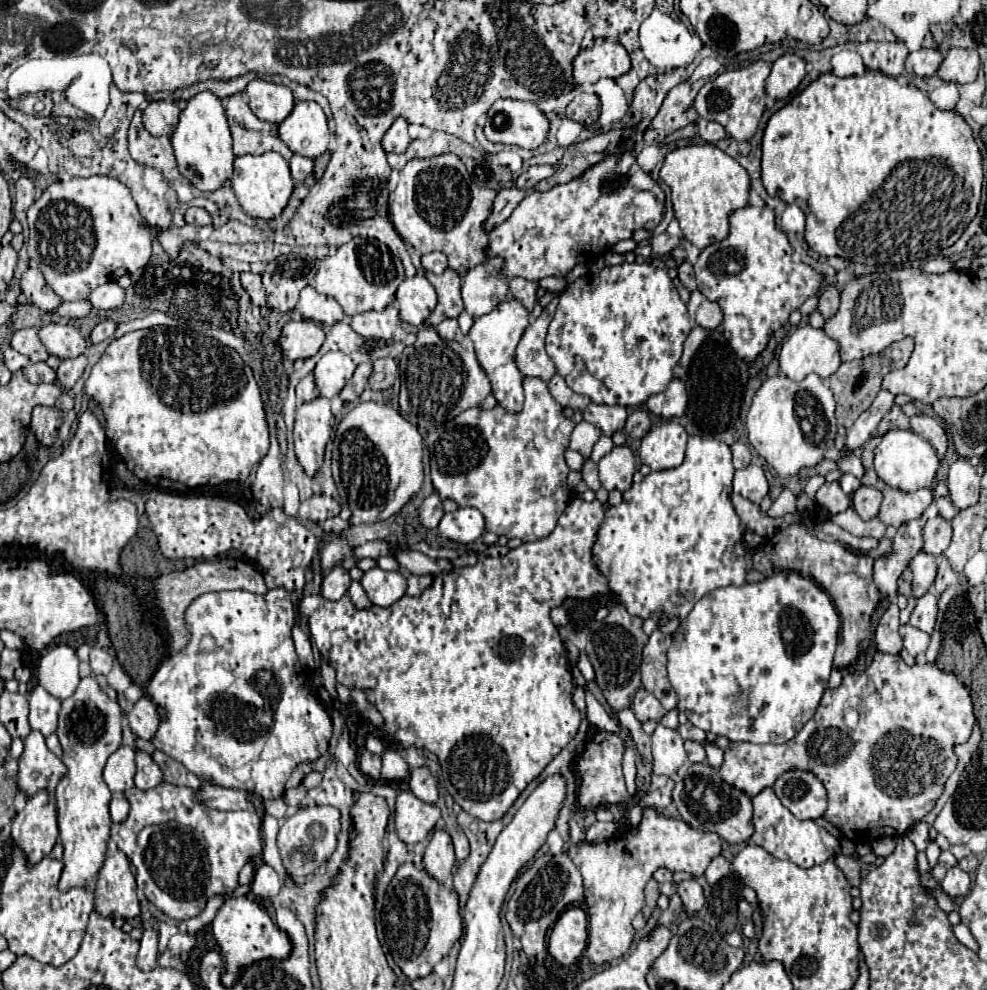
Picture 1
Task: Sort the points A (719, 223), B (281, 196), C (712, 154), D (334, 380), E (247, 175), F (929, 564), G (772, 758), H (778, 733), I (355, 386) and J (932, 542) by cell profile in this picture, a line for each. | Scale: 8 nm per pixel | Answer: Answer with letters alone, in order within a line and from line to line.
A C
B E
D
F
G
H
I
J

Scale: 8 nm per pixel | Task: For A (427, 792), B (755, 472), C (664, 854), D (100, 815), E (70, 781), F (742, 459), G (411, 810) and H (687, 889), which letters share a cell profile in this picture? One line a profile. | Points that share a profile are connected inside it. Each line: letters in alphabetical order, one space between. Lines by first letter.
A
B
C
D E
F
G
H

